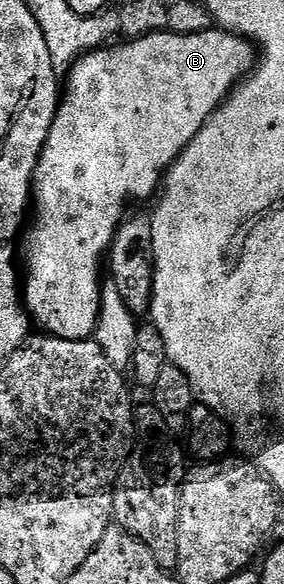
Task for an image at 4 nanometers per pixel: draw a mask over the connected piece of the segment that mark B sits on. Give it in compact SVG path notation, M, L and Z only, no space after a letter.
M169 29L152 32L140 39L121 41L117 47L104 45L95 51L81 56L67 72L68 87L63 92L59 107L56 108L54 125L46 137L46 145L40 154L36 166L34 180L34 215L36 211L36 228L32 231L32 244L28 247L28 283L23 284L22 299L26 310L33 320L36 319L44 326L47 334L57 339L92 339L96 334L96 321L100 318L100 303L102 300L102 286L100 287L100 258L107 256L112 250L112 242L116 237L116 230L129 214L128 202L131 199L148 199L159 192L162 180L171 167L172 162L198 137L198 129L206 125L208 118L213 115L224 100L236 90L238 84L252 74L257 62L258 51L249 40L243 39L223 29L213 29L206 33L192 33L179 35Z

